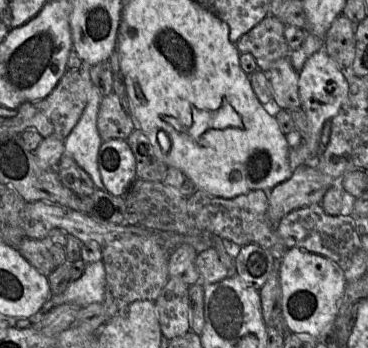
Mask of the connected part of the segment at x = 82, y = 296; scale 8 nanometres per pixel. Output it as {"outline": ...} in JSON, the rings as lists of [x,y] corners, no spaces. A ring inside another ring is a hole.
{"outline":[[[102,260],[87,264],[83,275],[77,280],[71,280],[66,290],[59,295],[50,294],[50,298],[42,308],[42,315],[61,304],[76,304],[86,307],[102,302],[105,297],[106,274]]]}

